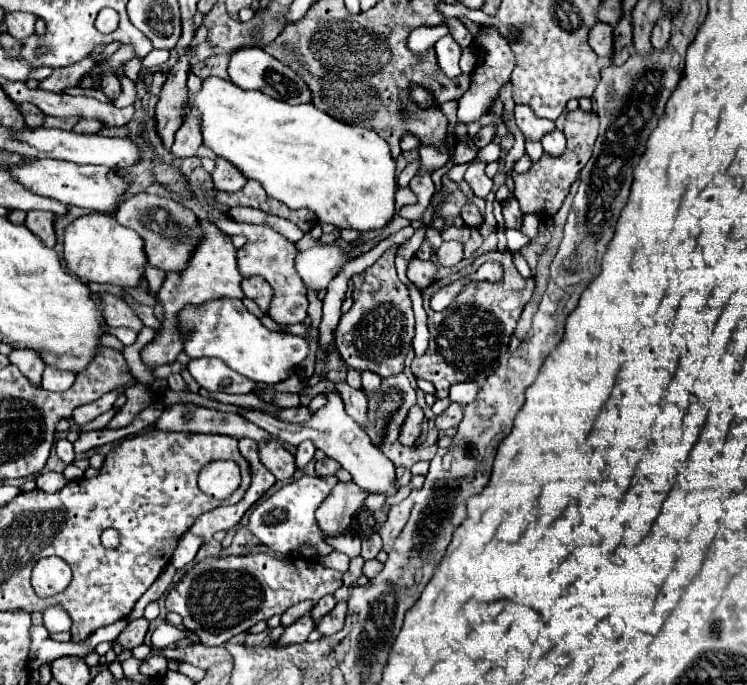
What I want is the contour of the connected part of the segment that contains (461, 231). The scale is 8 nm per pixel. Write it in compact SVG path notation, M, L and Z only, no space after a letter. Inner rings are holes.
M450 226L444 233L441 234L443 241L460 241L460 243L466 243L470 239L470 227L454 227Z

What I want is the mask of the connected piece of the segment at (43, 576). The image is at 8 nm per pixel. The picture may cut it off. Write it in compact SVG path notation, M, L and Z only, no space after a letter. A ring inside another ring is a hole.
M42 557L33 568L31 585L40 598L64 591L70 583L72 571L66 561L58 557Z

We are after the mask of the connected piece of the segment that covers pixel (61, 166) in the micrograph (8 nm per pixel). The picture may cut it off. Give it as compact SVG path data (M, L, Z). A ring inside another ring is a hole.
M36 159L28 165L10 165L10 175L26 185L26 189L56 199L64 205L80 207L80 209L92 209L98 213L112 213L118 209L120 201L126 197L130 183L116 171L106 169L102 165L80 165L70 161L58 161L58 159Z

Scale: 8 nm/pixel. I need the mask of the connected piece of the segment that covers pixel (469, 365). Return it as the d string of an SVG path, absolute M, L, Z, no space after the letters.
M502 253L504 277L498 283L470 281L448 309L436 313L430 309L430 297L438 289L438 283L430 285L424 297L424 309L428 313L430 343L422 357L414 357L410 369L414 377L426 379L436 387L436 397L448 397L448 389L460 381L484 381L496 367L500 357L508 351L510 337L516 329L516 321L534 293L534 279L518 275L510 261L510 253Z

